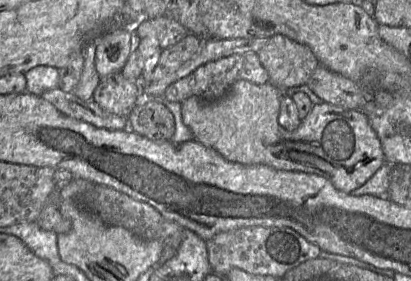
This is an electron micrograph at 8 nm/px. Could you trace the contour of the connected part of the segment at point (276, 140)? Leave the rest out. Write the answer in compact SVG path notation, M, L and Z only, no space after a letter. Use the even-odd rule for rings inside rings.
M275 35L268 39L265 46L258 52L258 56L269 74L269 82L257 85L247 80L238 80L226 95L217 101L207 102L192 96L182 103L183 123L191 130L193 140L215 150L231 162L243 165L267 165L278 170L298 171L325 177L337 189L348 194L366 183L386 162L386 158L381 141L362 110L321 102L313 105L295 130L286 130L278 123L283 93L293 87L307 84L320 65L312 50L286 36Z

